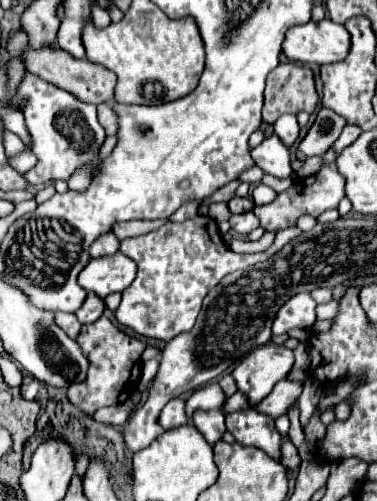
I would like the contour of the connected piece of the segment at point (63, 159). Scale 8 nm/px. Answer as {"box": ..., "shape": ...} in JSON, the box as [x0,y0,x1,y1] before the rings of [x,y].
{"box":[18,74,106,184],"shape":[[[28,74],[18,86],[18,100],[26,100],[22,114],[26,118],[28,130],[32,134],[32,152],[38,158],[38,166],[26,174],[26,180],[36,184],[52,184],[56,180],[68,180],[80,166],[94,164],[92,176],[102,168],[100,148],[106,140],[106,132],[98,122],[96,106],[84,104],[70,96],[68,92],[48,84],[46,80]]]}

